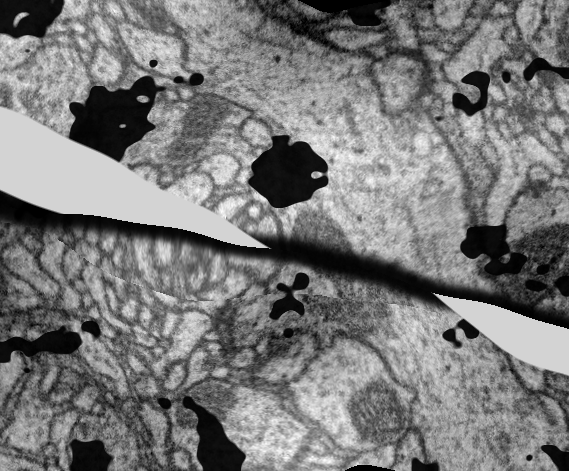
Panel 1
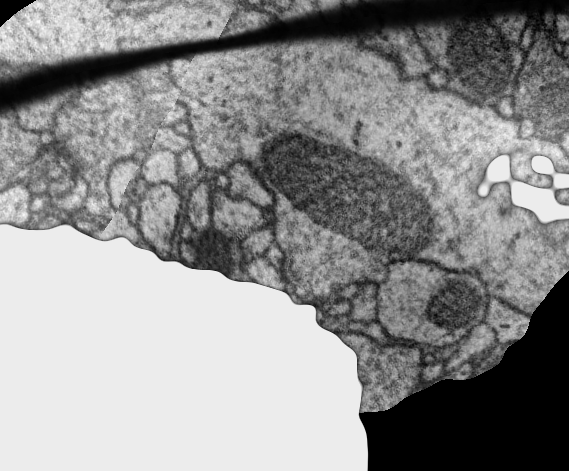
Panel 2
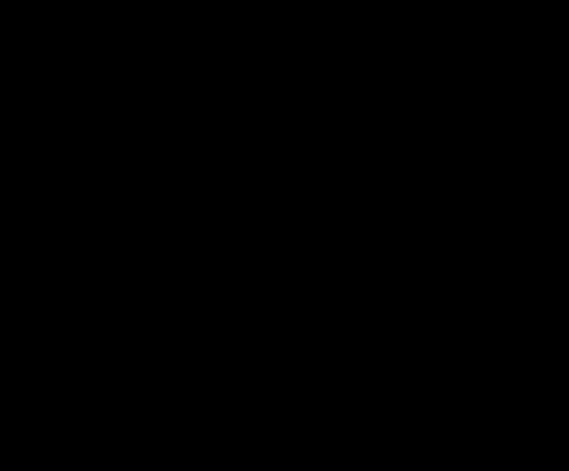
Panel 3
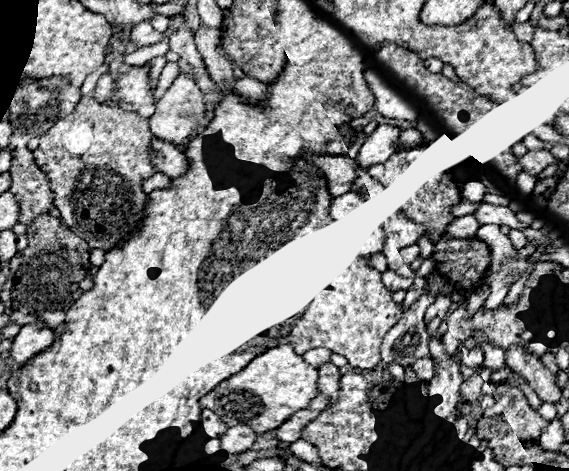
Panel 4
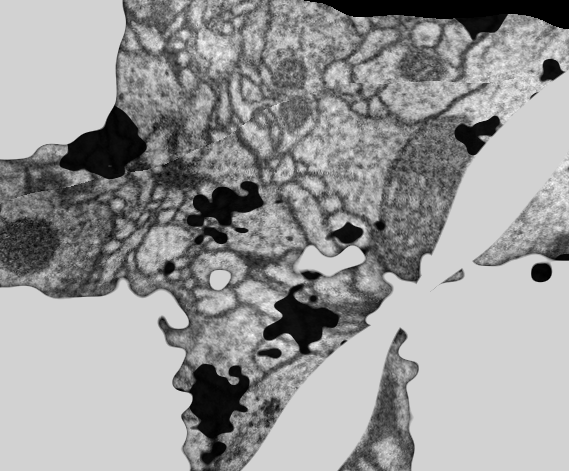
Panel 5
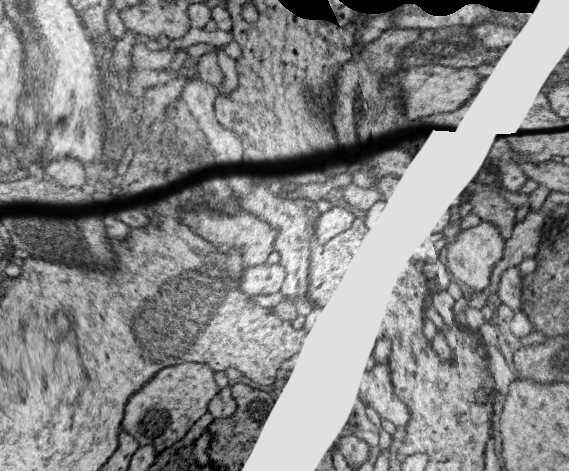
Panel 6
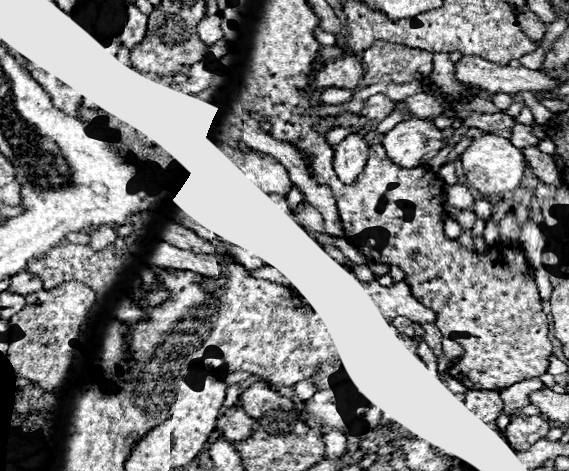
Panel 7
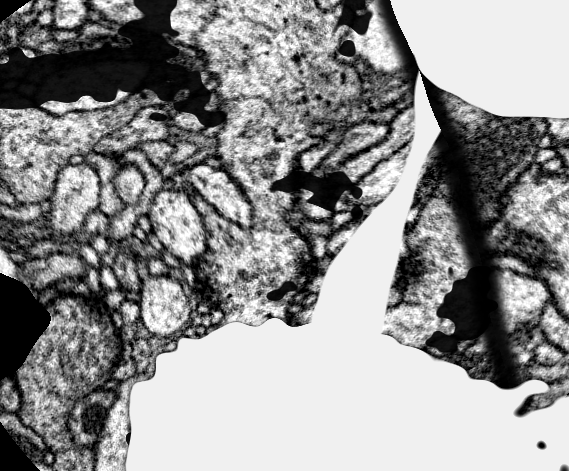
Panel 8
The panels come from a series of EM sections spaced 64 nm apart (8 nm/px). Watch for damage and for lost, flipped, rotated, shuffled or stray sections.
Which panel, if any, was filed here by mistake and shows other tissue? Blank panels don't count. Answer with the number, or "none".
none

